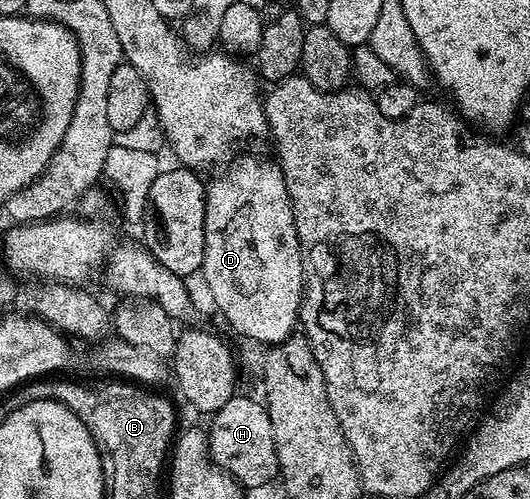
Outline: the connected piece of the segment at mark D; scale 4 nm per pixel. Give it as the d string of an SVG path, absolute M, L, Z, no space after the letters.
M236 155L234 159L222 169L224 172L221 173L212 184L208 183L206 185L205 254L203 255L201 277L203 276L204 282L207 283L208 290L211 291L212 302L219 307L220 314L227 319L228 326L231 327L237 335L244 336L247 340L256 340L257 343L263 344L262 346L270 346L272 344L279 344L285 338L293 335L299 324L299 307L303 305L303 263L301 262L301 250L297 242L297 226L293 222L293 206L289 198L289 190L285 186L283 171L279 169L278 163L271 161L270 164L269 161L262 160L259 156L238 156L239 155Z

